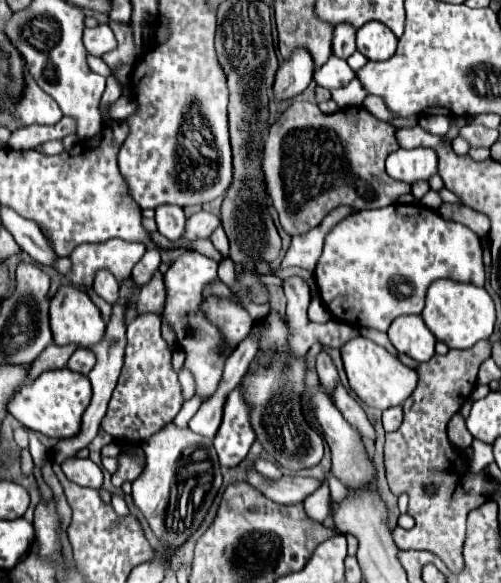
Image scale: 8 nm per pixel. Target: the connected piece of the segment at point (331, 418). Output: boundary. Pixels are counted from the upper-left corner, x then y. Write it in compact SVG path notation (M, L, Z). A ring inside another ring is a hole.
M317 383L315 391L309 395L309 407L313 407L311 411L315 415L317 427L331 449L331 455L333 455L333 469L331 471L335 473L335 477L339 477L349 489L357 489L359 483L363 483L365 479L371 481L371 477L375 477L375 467L367 455L367 449L361 441L361 435L343 419L343 415L339 415L339 409L333 405L331 397L327 395L327 391L321 383Z

